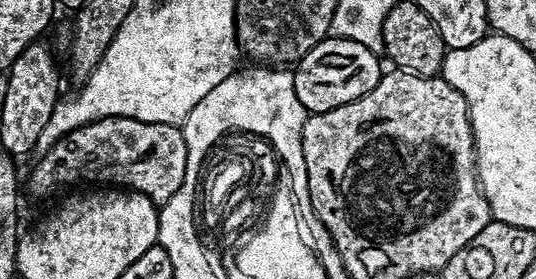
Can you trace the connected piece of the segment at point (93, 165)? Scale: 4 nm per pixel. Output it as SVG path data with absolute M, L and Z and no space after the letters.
M109 116L69 129L63 140L50 148L50 153L30 172L30 192L34 196L50 196L65 184L87 180L90 186L125 186L144 194L162 205L180 190L186 173L188 152L181 127L177 124L140 122L136 118Z

